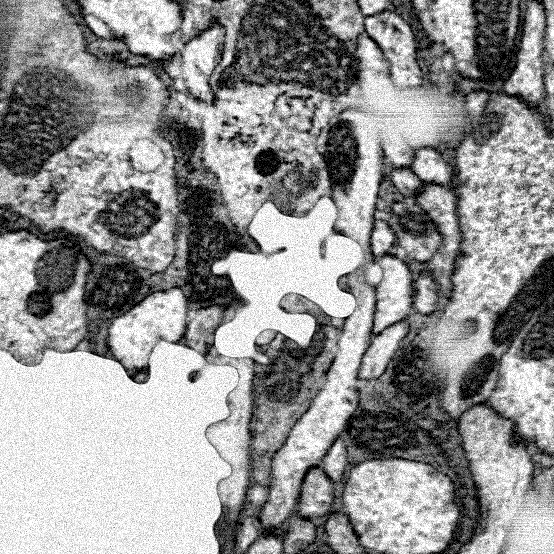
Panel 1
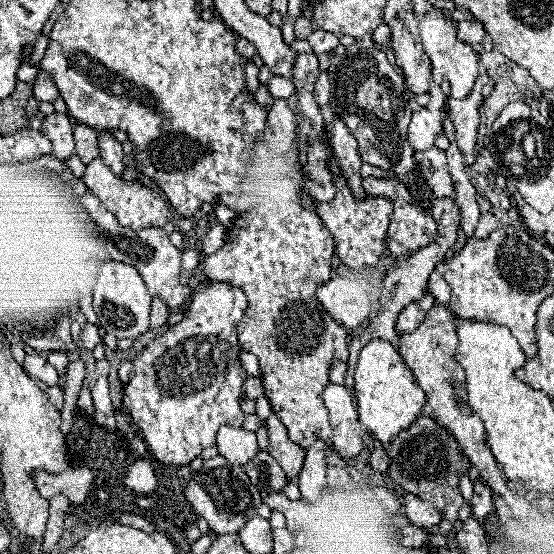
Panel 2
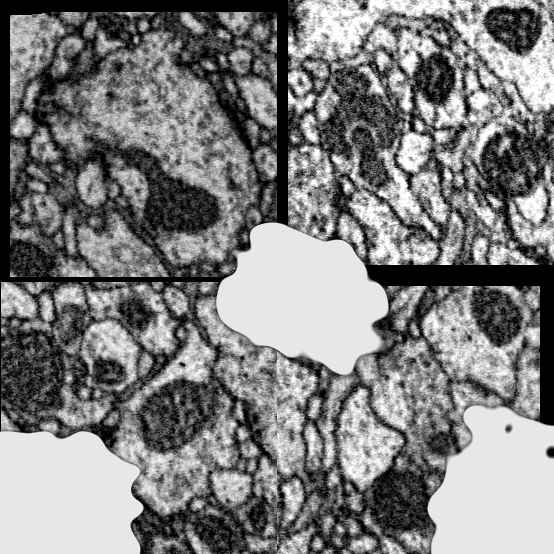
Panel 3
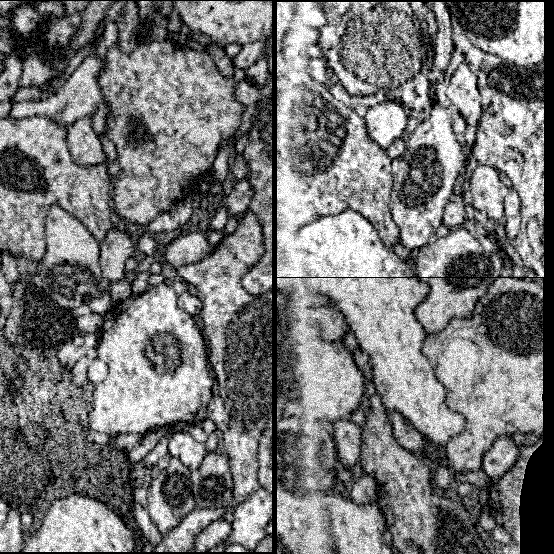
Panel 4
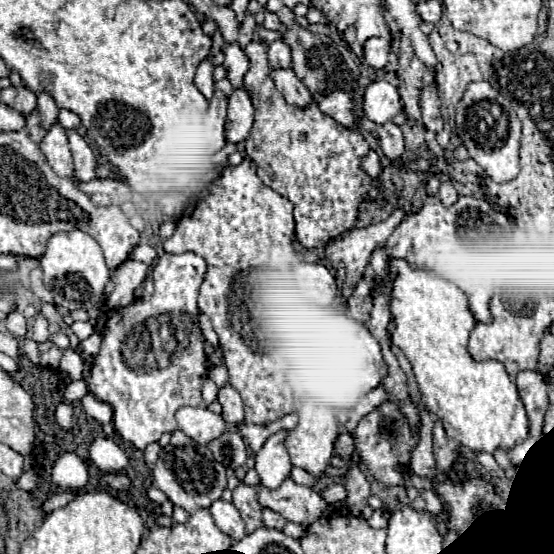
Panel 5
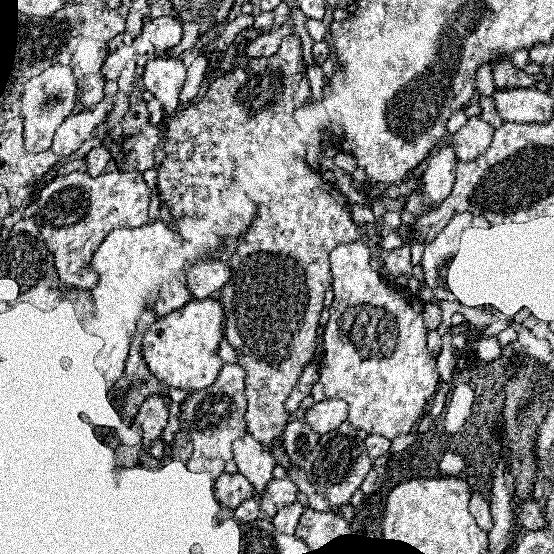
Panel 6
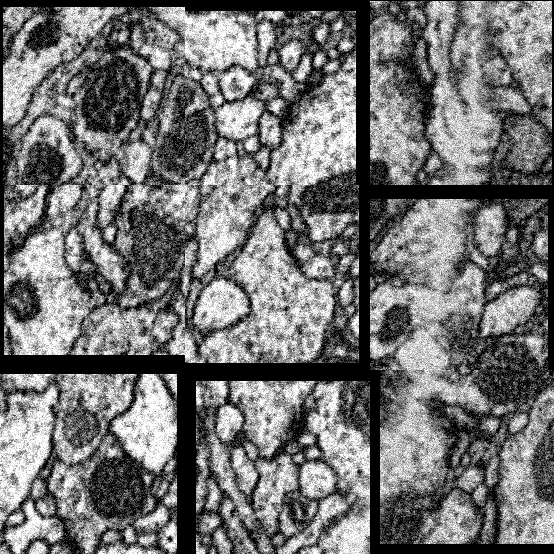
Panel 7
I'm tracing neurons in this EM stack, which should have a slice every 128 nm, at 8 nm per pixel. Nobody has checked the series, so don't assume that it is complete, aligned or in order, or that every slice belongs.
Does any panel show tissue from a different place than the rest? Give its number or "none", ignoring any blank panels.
1

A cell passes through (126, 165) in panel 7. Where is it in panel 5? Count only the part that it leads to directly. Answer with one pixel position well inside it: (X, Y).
(382, 102)

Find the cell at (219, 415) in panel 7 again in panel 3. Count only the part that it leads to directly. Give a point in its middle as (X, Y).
(313, 439)

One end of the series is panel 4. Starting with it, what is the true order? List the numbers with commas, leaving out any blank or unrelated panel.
4, 6, 5, 2, 3, 7

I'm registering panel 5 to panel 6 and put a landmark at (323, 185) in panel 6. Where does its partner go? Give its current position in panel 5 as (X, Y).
(206, 195)

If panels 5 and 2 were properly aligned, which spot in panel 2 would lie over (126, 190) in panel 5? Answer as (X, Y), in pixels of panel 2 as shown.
(164, 212)

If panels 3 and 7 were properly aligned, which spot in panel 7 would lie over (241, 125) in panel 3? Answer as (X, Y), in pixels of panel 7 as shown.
(296, 112)

